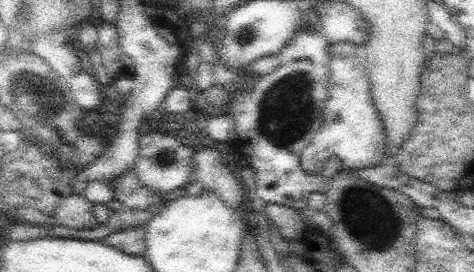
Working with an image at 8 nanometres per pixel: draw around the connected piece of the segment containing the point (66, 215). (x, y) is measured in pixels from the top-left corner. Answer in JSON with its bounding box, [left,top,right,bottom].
[55,193,99,230]

